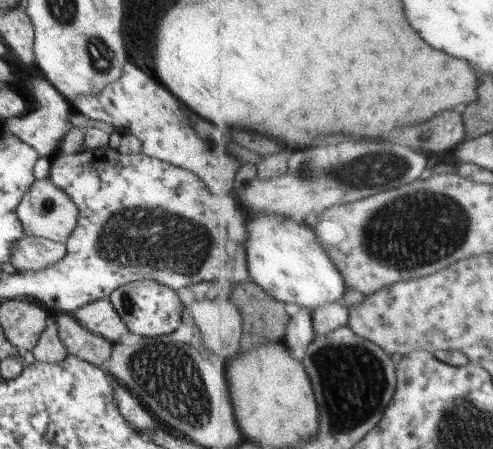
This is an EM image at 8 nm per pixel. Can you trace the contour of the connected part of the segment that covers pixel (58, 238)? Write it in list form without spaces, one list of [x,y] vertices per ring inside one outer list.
[[[35,179],[17,204],[16,218],[21,224],[22,232],[27,237],[48,239],[64,244],[75,229],[78,209],[69,196],[53,186],[48,179]]]

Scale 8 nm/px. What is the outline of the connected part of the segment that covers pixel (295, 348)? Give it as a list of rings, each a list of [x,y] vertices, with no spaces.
[[[295,307],[291,310],[290,324],[286,329],[283,342],[299,360],[305,357],[307,346],[315,340],[312,314],[313,311],[306,307]]]

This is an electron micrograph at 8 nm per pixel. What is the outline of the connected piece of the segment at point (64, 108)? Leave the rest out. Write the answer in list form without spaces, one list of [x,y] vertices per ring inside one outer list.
[[[31,76],[29,82],[29,97],[33,97],[37,102],[38,108],[35,111],[29,112],[23,118],[7,118],[3,119],[3,126],[10,134],[15,134],[18,140],[27,144],[35,150],[38,157],[52,159],[57,153],[57,149],[61,144],[64,136],[69,132],[70,127],[67,124],[67,115],[72,111],[67,100],[61,97],[55,88],[41,76]]]

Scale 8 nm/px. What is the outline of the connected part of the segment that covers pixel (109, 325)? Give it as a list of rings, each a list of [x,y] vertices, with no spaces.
[[[107,299],[95,300],[78,307],[71,316],[86,330],[101,336],[111,344],[115,344],[119,336],[127,332],[125,324]]]

